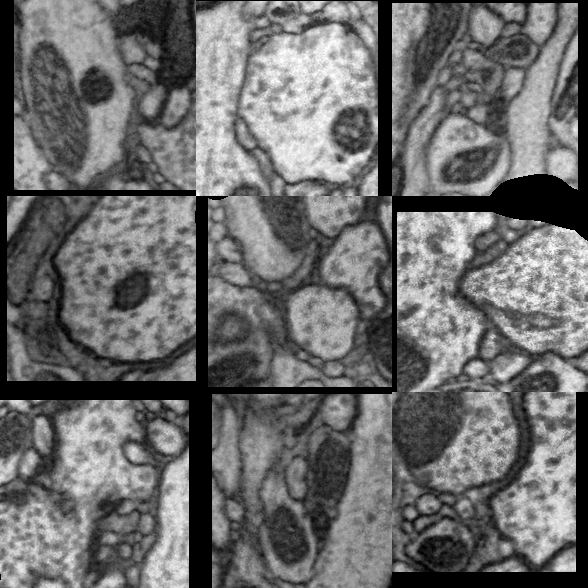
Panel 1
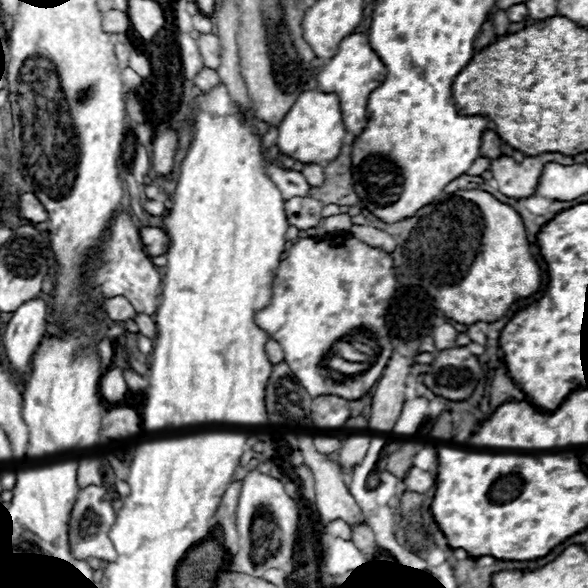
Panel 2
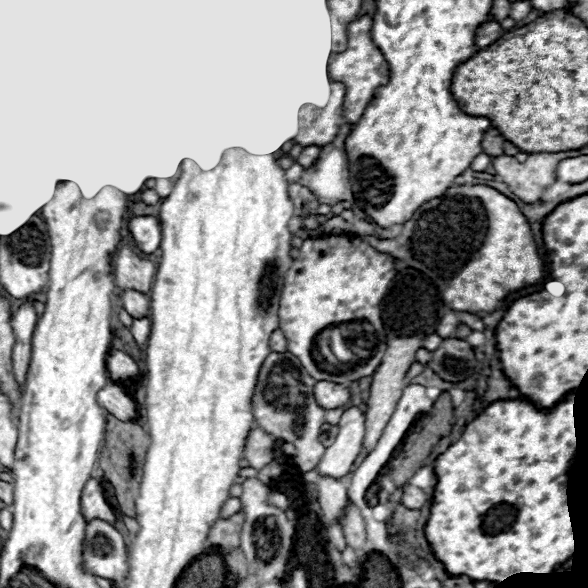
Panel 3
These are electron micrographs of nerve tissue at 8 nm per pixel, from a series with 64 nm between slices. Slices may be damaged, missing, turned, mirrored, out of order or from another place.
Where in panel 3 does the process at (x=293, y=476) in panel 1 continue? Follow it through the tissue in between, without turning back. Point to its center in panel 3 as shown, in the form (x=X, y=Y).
(x=95, y=507)

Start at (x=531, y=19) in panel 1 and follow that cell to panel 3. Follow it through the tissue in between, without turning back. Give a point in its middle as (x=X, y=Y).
(x=338, y=460)

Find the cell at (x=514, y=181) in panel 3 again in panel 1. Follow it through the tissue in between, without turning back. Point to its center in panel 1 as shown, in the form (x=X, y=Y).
(x=505, y=368)

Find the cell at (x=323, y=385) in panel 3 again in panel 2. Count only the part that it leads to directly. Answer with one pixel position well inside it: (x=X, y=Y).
(x=328, y=413)

